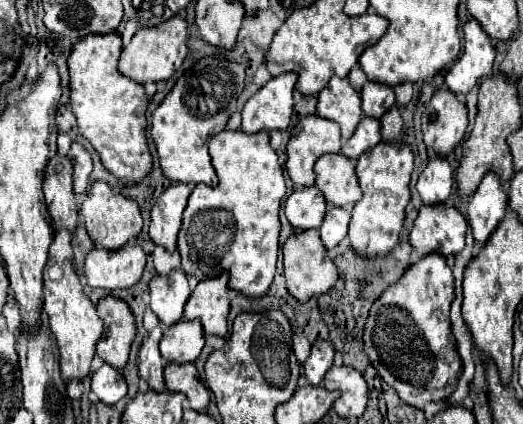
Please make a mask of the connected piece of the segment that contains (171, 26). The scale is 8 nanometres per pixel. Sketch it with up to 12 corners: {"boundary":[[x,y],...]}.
{"boundary":[[187,23],[141,29],[119,73],[145,85],[169,79],[187,55]]}

